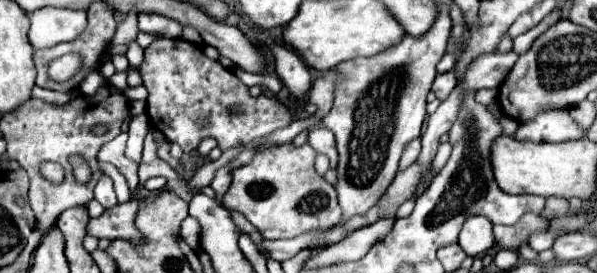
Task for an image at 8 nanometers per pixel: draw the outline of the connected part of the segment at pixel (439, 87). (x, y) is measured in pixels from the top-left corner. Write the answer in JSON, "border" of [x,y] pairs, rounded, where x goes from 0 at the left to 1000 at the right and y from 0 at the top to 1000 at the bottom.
{"border":[[[750,260],[750,267],[730,275],[727,311],[724,311],[724,333],[730,341],[730,355],[734,355],[737,370],[744,370],[744,355],[750,355],[750,341],[757,341],[757,326],[760,326],[760,319],[764,319],[760,260]]]}

